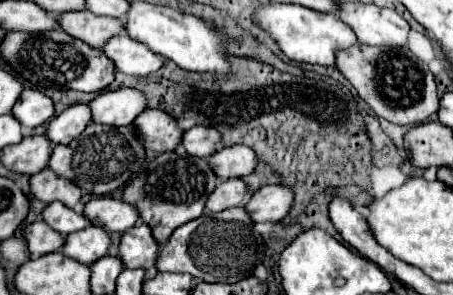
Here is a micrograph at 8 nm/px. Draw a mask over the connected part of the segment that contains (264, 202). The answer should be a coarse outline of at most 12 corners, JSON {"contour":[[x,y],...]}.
{"contour":[[286,185],[258,189],[246,205],[252,221],[282,221],[294,203]]}

